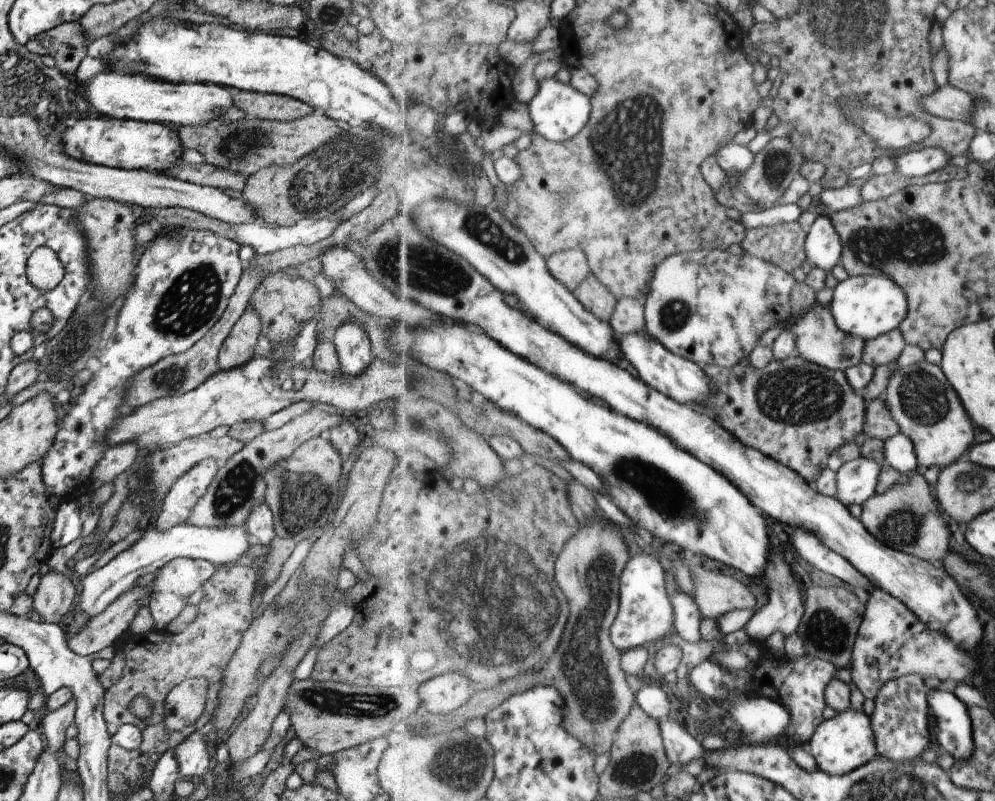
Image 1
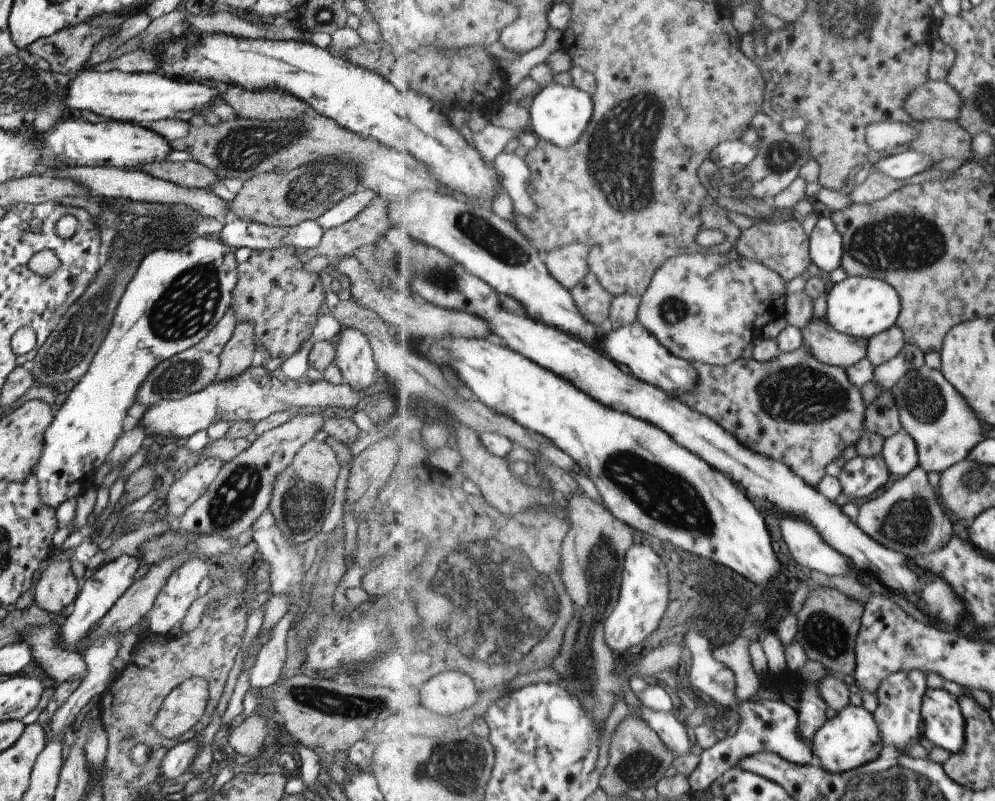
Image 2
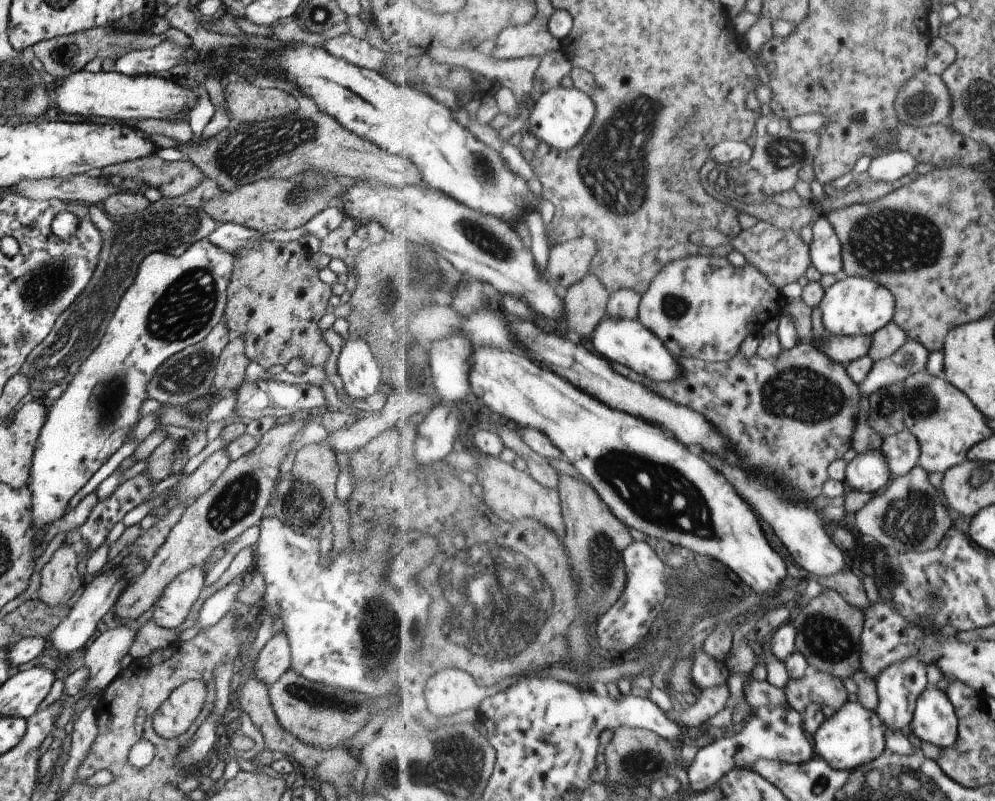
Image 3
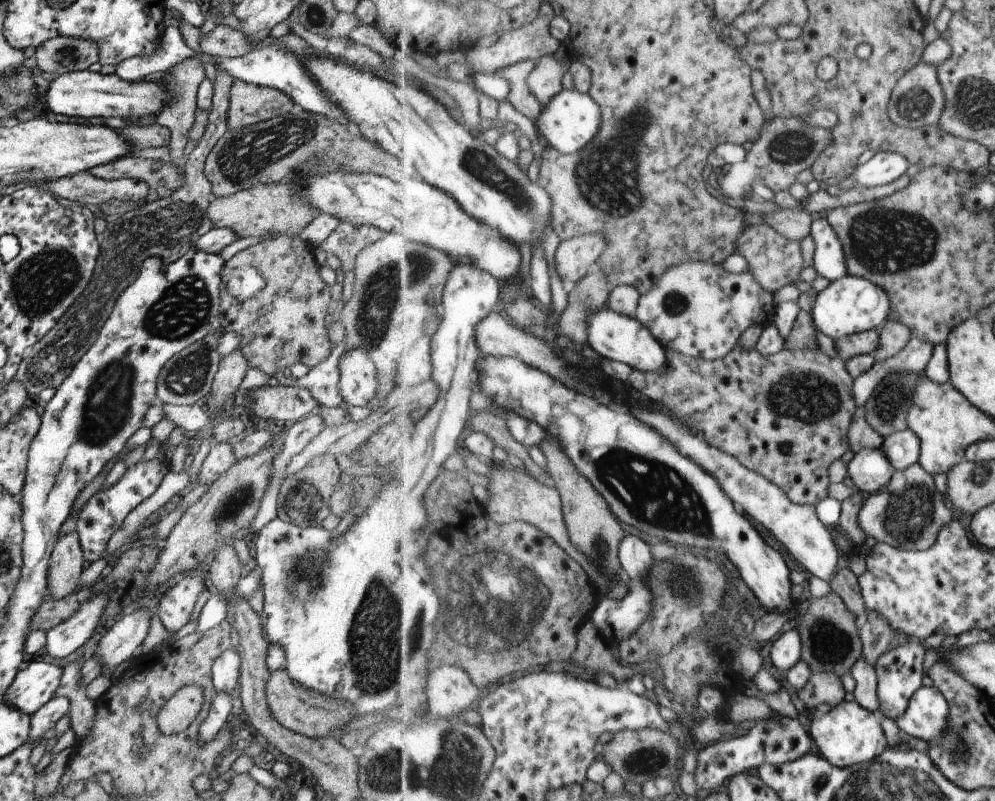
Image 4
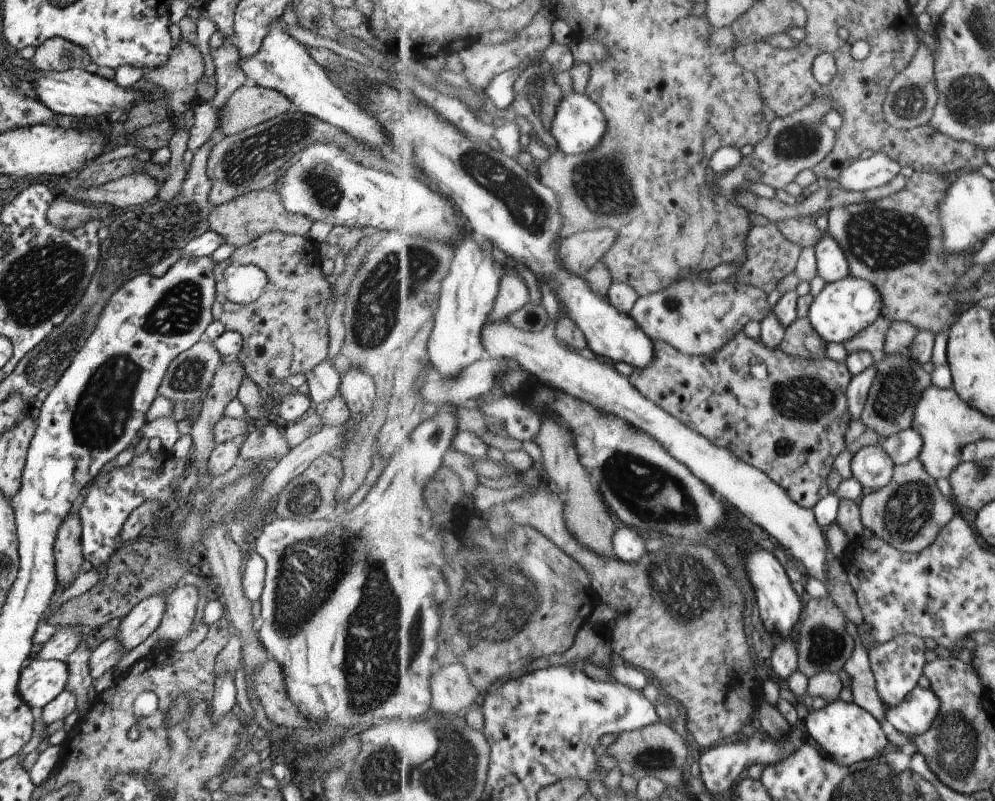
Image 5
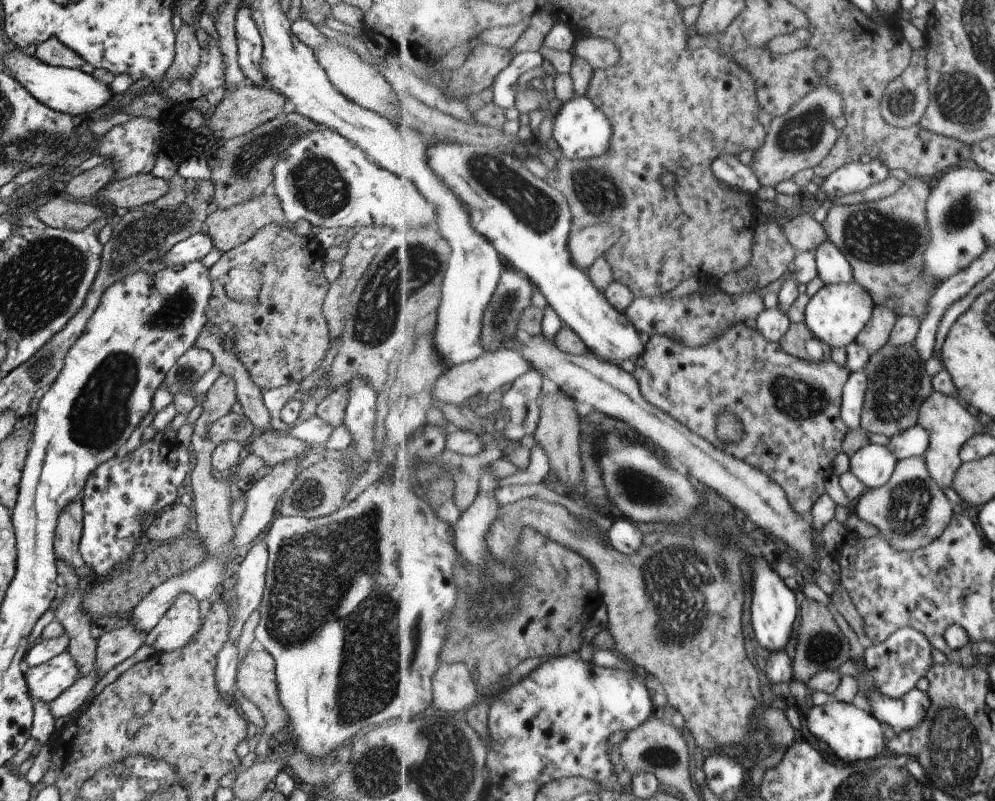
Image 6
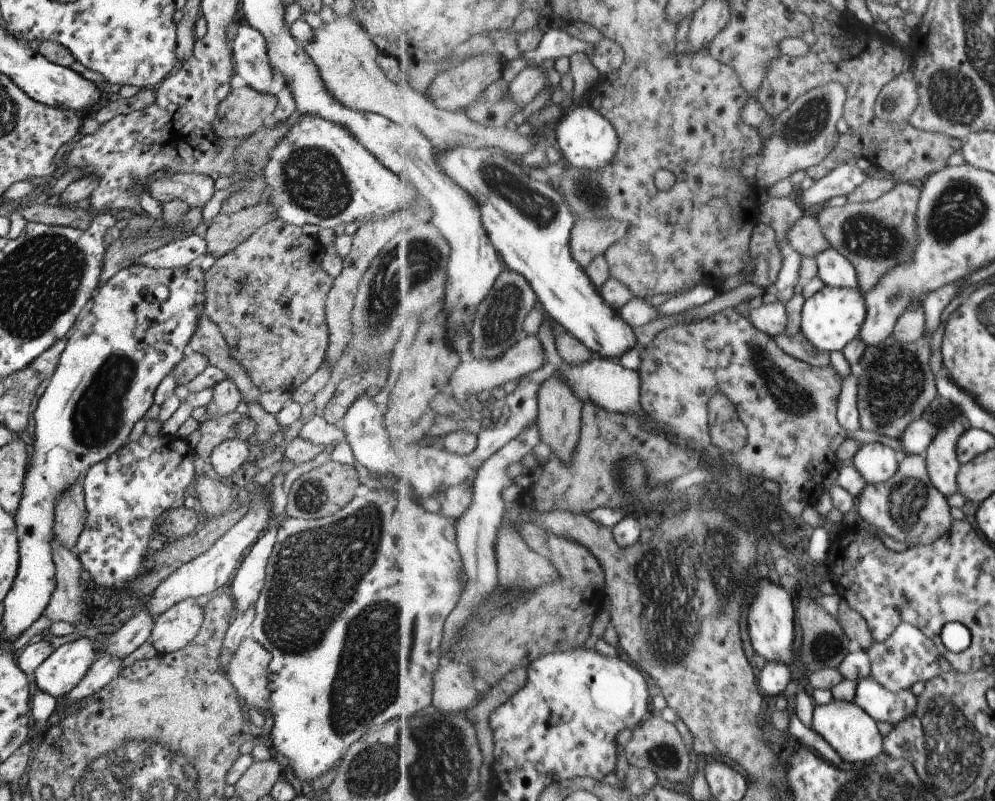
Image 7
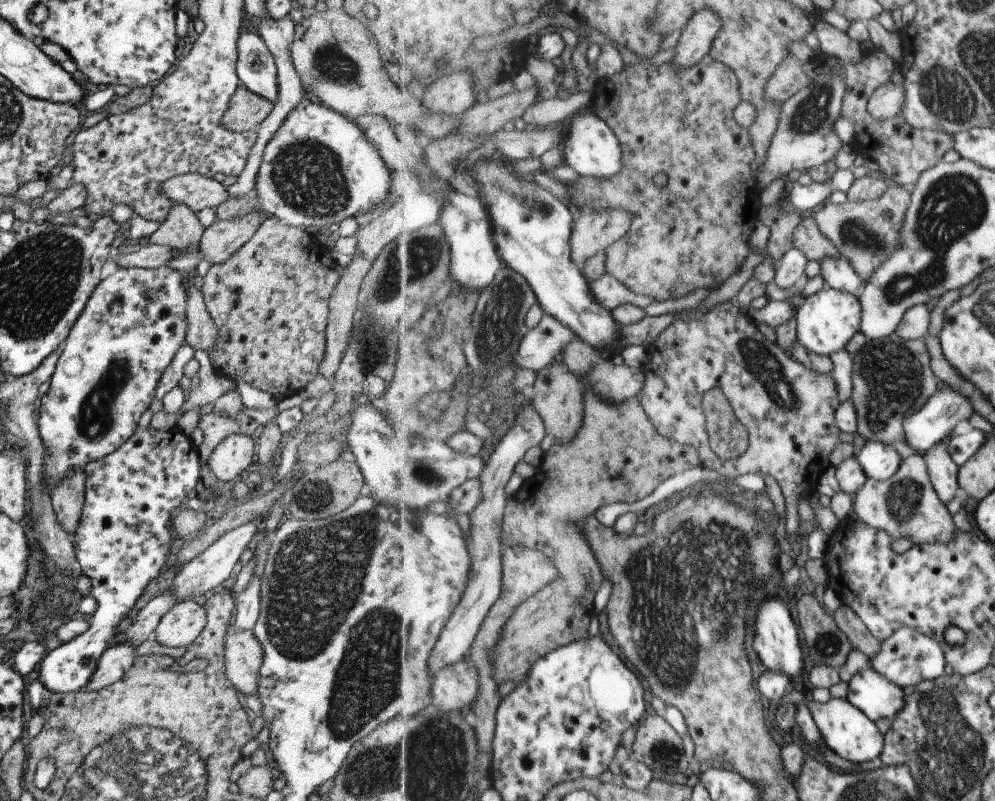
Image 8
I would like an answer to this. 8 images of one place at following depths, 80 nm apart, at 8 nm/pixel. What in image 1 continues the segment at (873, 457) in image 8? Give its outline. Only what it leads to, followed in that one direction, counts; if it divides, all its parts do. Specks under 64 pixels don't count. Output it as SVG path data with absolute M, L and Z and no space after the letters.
M862 456L846 463L838 472L840 499L846 506L864 506L878 494L883 463Z

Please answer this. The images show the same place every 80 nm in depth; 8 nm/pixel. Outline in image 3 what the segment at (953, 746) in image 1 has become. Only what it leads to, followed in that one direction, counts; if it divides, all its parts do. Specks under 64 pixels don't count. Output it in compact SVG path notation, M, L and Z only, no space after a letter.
M931 685L920 697L915 722L910 729L922 741L931 742L941 748L958 743L960 717L957 706L946 690Z

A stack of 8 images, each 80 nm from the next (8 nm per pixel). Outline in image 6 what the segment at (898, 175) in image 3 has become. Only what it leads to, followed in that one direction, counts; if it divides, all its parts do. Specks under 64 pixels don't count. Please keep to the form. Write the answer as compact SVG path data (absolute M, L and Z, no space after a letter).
M882 157L873 158L870 162L856 161L831 174L820 187L830 196L854 194L883 183L890 178L892 169Z

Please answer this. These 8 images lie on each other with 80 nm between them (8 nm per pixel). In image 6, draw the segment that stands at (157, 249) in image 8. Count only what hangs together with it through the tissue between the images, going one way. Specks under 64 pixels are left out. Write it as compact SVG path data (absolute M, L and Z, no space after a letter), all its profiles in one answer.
M205 231L175 244L156 262L165 262L167 267L180 266L202 260L214 246L212 237Z

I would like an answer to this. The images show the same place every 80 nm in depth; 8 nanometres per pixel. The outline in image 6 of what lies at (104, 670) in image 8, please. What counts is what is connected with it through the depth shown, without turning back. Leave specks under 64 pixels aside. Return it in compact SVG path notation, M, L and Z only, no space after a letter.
M95 669L90 671L90 674L76 679L71 687L49 704L50 714L53 714L55 719L72 714L86 700L99 680Z

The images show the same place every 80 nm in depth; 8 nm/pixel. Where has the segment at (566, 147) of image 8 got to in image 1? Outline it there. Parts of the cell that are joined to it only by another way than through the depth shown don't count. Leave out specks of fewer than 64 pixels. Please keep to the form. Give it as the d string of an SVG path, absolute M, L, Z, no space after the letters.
M558 78L543 80L539 93L529 104L536 123L536 132L554 142L566 142L577 137L590 122L593 111L593 100L573 83L565 84Z

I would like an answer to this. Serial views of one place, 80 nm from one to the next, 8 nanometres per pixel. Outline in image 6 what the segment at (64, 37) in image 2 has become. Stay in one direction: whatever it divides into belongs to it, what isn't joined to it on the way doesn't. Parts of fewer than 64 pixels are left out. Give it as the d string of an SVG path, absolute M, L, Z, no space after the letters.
M50 37L39 43L33 56L44 64L67 69L78 69L86 63L76 52L62 44L56 37Z

